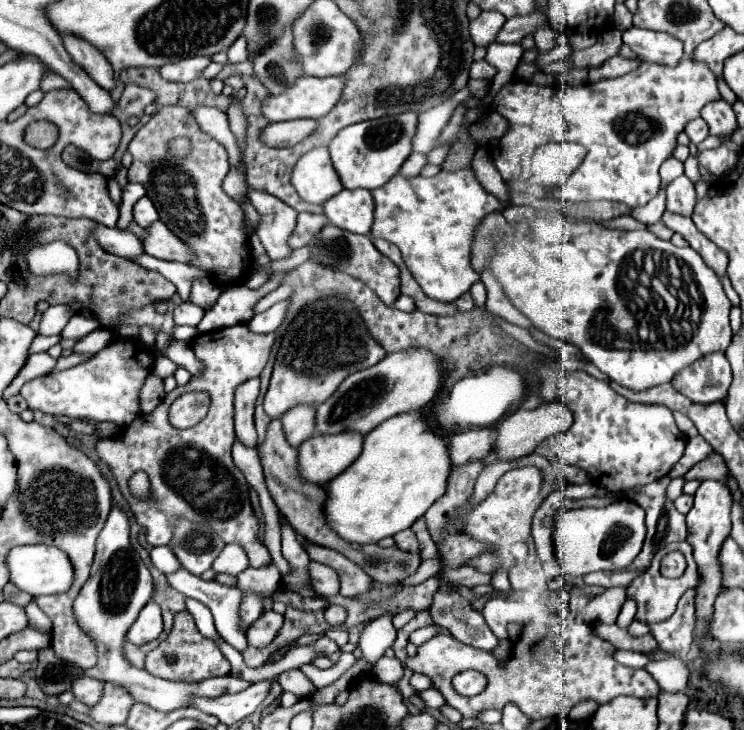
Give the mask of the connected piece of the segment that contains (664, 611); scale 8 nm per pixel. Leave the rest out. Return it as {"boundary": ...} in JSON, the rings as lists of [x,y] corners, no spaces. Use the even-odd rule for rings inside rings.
{"boundary":[[[676,542],[676,544],[668,544],[664,548],[660,548],[660,552],[656,552],[656,558],[654,558],[654,564],[648,566],[644,572],[640,572],[640,576],[636,576],[636,580],[628,586],[628,596],[634,598],[638,602],[638,612],[636,612],[636,620],[640,622],[662,622],[666,618],[670,618],[670,614],[676,610],[676,602],[680,600],[680,596],[688,590],[688,588],[696,588],[696,584],[700,582],[700,576],[696,576],[696,560],[692,556],[692,546],[688,542]],[[670,550],[680,550],[686,560],[688,560],[688,568],[686,572],[676,578],[676,580],[670,580],[670,578],[664,578],[660,574],[660,560],[664,554],[668,554]]]}

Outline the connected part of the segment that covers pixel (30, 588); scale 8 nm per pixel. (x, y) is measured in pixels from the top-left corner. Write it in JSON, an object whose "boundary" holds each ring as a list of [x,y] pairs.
{"boundary":[[[18,546],[12,548],[8,554],[8,566],[10,566],[10,582],[14,582],[20,590],[32,594],[32,596],[44,596],[44,594],[62,594],[72,586],[74,580],[74,568],[66,552],[62,552],[56,546]]]}

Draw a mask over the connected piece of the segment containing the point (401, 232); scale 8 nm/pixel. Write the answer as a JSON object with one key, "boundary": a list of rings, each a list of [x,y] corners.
{"boundary":[[[462,168],[458,172],[440,170],[432,178],[406,178],[398,172],[388,184],[384,184],[384,188],[372,190],[372,198],[374,224],[370,236],[384,238],[398,246],[406,268],[424,294],[448,304],[466,294],[470,286],[480,280],[480,274],[470,264],[478,224],[484,216],[502,212],[508,206],[480,186],[472,168]]]}

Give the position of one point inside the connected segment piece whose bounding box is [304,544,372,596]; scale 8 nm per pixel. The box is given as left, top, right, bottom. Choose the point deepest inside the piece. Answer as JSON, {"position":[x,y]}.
{"position":[353,581]}

